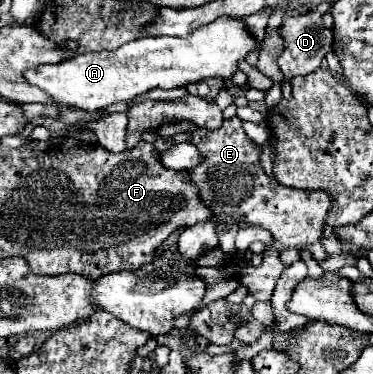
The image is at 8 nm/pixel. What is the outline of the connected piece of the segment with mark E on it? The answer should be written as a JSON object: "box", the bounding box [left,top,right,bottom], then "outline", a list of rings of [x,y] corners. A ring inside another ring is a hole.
{"box":[189,117,331,249],"outline":[[[239,117],[225,119],[221,129],[189,131],[189,143],[201,153],[201,163],[189,169],[189,181],[199,189],[199,199],[219,221],[235,217],[237,223],[257,225],[267,229],[281,247],[301,249],[303,245],[317,243],[325,229],[325,217],[331,209],[331,197],[323,191],[301,191],[283,187],[265,173],[259,163],[261,147],[255,145],[243,131]]]}

